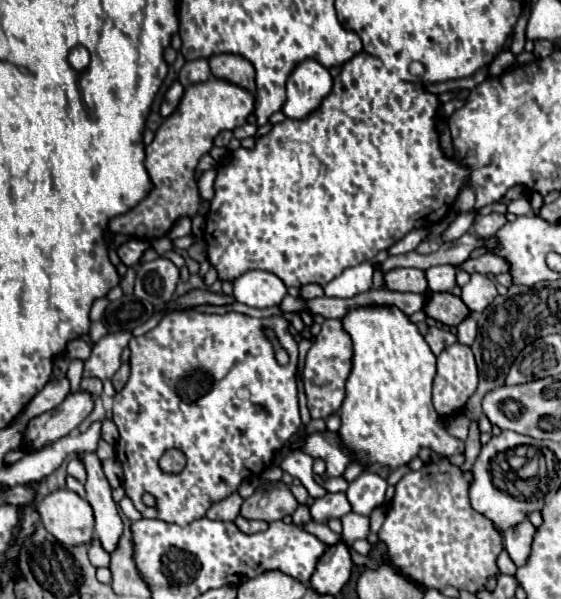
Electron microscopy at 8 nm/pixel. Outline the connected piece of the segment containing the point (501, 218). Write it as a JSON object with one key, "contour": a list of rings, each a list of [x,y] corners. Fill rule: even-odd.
{"contour":[[[492,212],[488,216],[476,216],[472,228],[478,236],[494,236],[504,224],[506,224],[506,216]]]}

